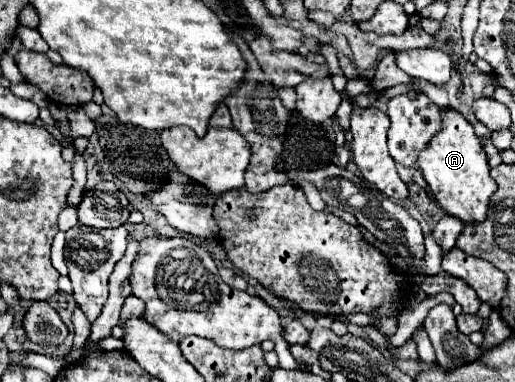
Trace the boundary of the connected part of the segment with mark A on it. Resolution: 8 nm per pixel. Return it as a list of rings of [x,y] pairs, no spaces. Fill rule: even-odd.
[[[442,108],[442,130],[432,142],[418,154],[418,168],[428,182],[428,190],[438,200],[442,210],[460,218],[462,222],[474,222],[486,218],[490,196],[496,190],[496,182],[490,178],[490,166],[480,146],[478,136],[470,122],[452,108]]]

